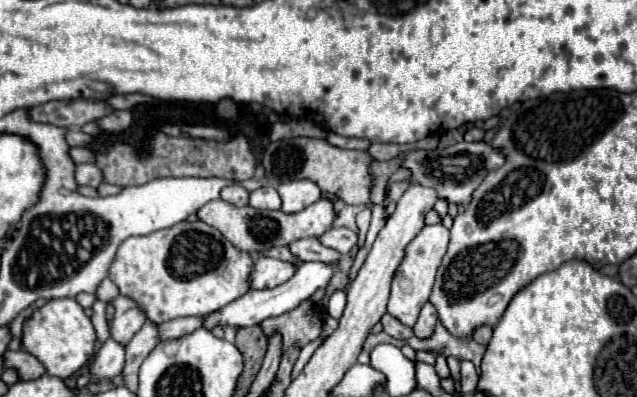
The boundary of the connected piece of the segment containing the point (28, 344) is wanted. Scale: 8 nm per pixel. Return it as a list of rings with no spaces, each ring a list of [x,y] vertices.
[[[74,298],[50,300],[24,322],[22,348],[34,354],[46,366],[46,374],[56,378],[68,378],[82,366],[86,366],[94,354],[94,342],[96,330],[92,326],[92,320]]]

